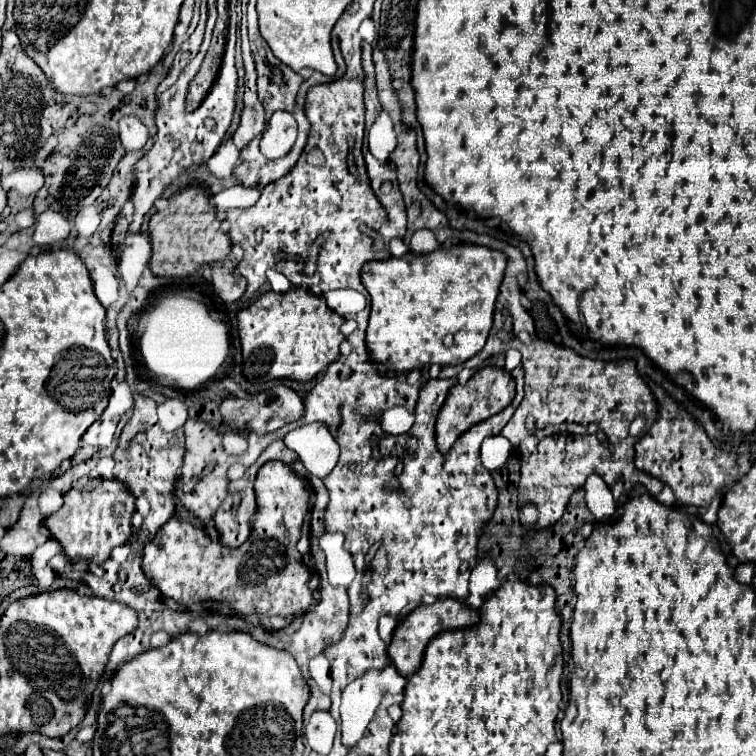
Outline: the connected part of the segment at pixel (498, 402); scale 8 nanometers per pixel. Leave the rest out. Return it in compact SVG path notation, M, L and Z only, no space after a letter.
M485 366L481 370L477 370L467 384L457 384L449 390L447 400L437 416L437 428L435 428L435 436L437 436L437 448L441 452L449 450L453 446L453 442L459 438L459 434L467 432L471 426L487 420L489 416L501 412L501 408L505 408L515 396L515 378L497 366Z

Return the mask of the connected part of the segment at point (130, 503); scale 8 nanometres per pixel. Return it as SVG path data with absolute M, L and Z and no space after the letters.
M89 480L85 486L71 488L65 494L65 504L55 514L45 518L45 526L51 532L51 536L57 538L65 546L71 562L85 560L85 562L103 564L115 546L127 544L131 536L131 514L133 512L135 512L135 498L117 480Z

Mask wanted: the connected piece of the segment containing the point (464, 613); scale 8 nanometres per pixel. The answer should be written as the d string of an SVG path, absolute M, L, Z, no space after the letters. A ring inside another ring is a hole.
M441 598L441 600L435 600L433 604L421 604L417 606L413 612L409 612L401 622L399 626L395 628L393 632L393 638L387 646L387 656L389 656L389 662L397 668L397 672L401 676L411 676L419 666L421 666L421 660L423 660L423 650L425 646L429 644L429 640L439 634L439 632L445 632L445 630L455 630L455 628L465 628L465 626L471 626L479 620L479 614L477 610L469 610L469 606L461 600L455 600L455 598Z

